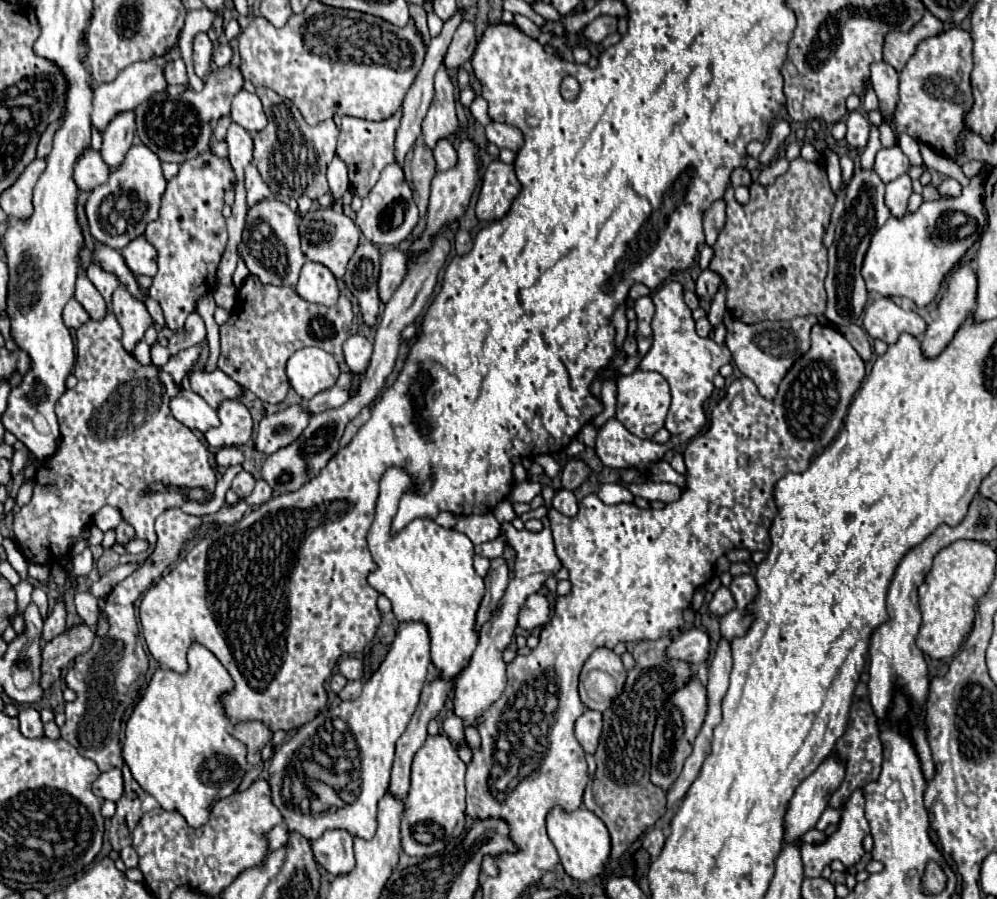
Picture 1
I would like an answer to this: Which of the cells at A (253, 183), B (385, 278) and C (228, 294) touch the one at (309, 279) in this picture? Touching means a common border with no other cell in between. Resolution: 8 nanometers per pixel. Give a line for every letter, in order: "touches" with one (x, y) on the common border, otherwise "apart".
A: apart
B: apart
C: apart

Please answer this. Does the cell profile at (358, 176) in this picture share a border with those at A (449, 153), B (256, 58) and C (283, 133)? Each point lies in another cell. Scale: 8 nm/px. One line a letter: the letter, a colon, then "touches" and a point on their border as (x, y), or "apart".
A: apart
B: touches (371, 120)
C: touches (337, 140)

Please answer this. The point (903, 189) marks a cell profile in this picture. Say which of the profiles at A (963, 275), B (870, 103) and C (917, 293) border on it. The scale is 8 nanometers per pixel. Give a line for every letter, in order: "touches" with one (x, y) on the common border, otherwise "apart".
A: apart
B: apart
C: touches (899, 217)

